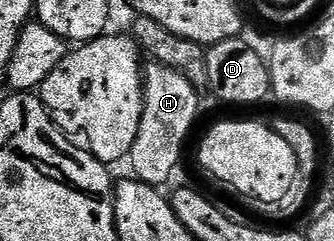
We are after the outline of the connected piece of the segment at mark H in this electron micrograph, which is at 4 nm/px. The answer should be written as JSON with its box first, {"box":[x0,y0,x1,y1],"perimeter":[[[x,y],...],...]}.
{"box":[130,62,200,186],"perimeter":[[[152,62],[143,69],[144,73],[144,109],[142,122],[138,126],[138,138],[130,153],[135,179],[144,184],[164,186],[164,183],[176,172],[180,164],[180,155],[184,152],[184,139],[192,132],[192,123],[196,120],[196,111],[200,108],[198,90],[178,70]]]}

